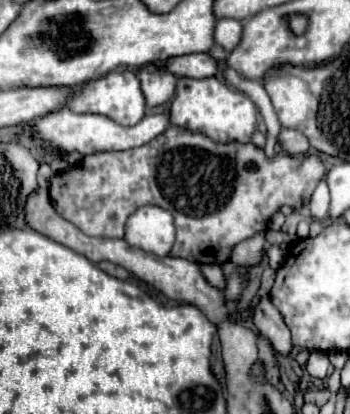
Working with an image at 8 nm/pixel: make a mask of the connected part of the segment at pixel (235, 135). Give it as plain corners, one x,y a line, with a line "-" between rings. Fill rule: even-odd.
179,78
177,92
171,104
171,122
193,132
203,132
217,142
249,142
257,122
257,106
241,92
235,92
219,78

